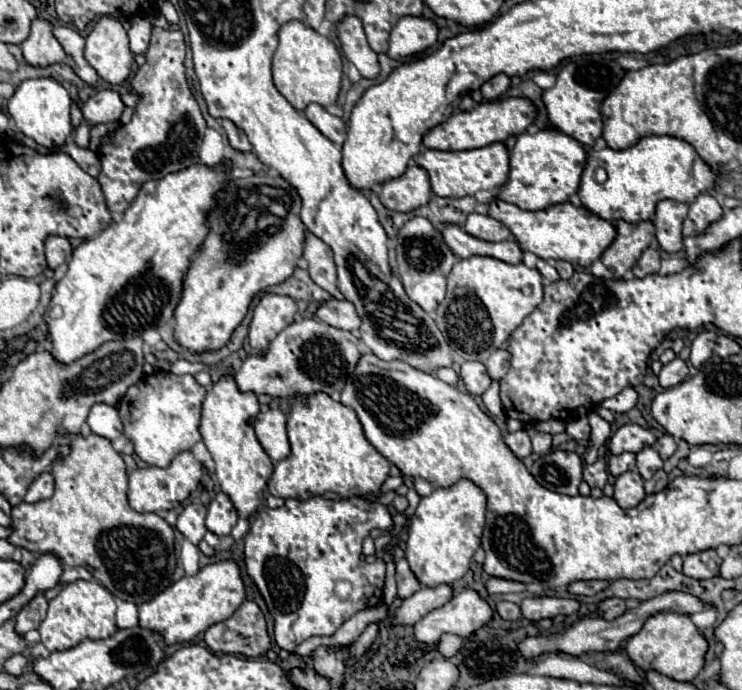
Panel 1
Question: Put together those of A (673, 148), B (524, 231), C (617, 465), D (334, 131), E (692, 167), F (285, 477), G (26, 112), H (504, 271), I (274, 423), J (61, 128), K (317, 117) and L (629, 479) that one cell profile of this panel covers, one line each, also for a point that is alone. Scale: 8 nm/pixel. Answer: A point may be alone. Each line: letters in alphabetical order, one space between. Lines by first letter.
A E
B
C
D K
F
G J
H
I
L

